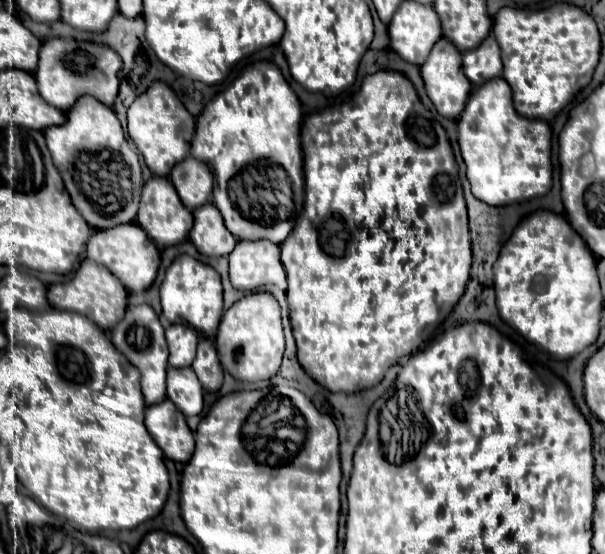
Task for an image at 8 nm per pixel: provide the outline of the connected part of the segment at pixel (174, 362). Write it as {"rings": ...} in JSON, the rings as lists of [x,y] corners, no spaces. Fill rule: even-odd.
{"rings":[[[172,324],[166,330],[166,342],[170,348],[168,364],[172,368],[186,368],[192,364],[198,344],[198,332],[194,328],[188,328],[188,324]]]}

